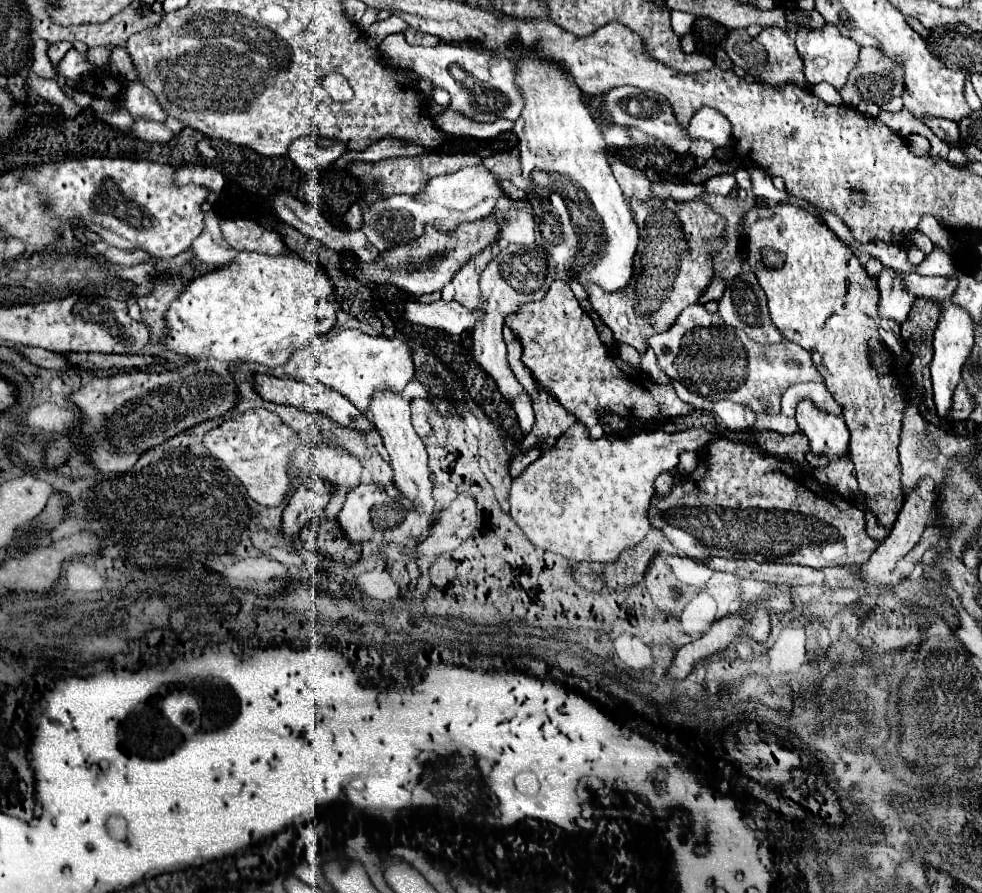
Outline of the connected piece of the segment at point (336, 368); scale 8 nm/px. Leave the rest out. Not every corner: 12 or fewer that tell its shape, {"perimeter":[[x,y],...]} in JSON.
{"perimeter":[[360,329],[292,354],[296,380],[316,378],[368,413],[376,391],[402,391],[412,351]]}

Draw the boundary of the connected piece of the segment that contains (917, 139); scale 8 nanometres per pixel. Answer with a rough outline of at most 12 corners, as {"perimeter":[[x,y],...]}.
{"perimeter":[[922,135],[906,137],[914,155],[928,155],[930,143]]}

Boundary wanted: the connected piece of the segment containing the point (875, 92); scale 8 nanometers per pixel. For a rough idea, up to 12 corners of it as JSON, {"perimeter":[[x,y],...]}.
{"perimeter":[[862,49],[840,95],[848,107],[898,97],[902,69],[880,49]]}

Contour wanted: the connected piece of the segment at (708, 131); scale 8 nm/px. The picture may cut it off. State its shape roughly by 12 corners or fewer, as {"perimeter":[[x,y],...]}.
{"perimeter":[[710,107],[692,117],[690,141],[732,145],[728,119]]}

